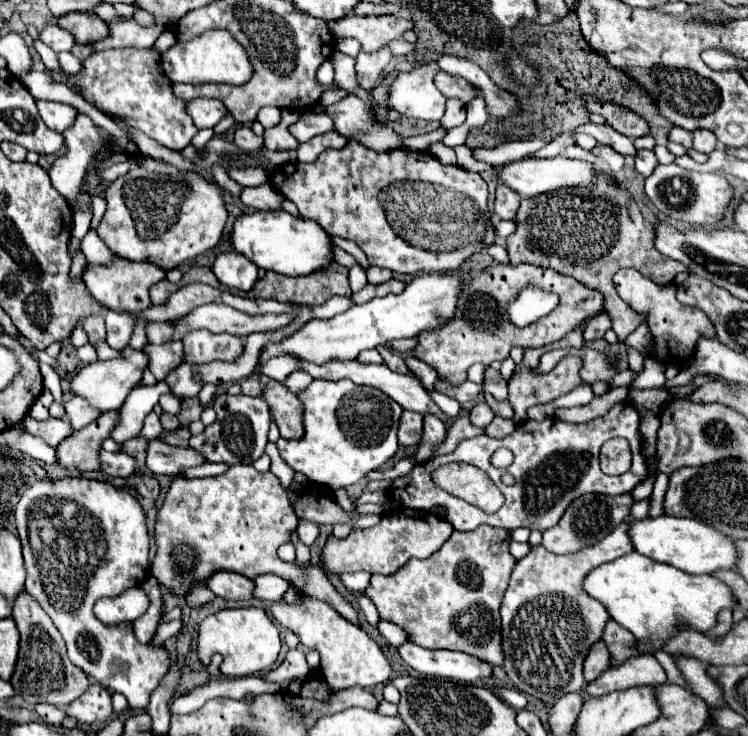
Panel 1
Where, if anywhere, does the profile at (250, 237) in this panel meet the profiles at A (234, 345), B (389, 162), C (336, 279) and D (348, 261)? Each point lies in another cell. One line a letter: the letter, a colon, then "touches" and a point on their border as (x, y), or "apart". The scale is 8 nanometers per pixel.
A: apart
B: touches (316, 222)
C: touches (299, 275)
D: touches (332, 252)

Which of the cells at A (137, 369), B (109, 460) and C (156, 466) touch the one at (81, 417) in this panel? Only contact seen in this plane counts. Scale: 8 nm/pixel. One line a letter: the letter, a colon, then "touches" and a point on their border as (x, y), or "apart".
A: touches (88, 403)
B: apart
C: apart

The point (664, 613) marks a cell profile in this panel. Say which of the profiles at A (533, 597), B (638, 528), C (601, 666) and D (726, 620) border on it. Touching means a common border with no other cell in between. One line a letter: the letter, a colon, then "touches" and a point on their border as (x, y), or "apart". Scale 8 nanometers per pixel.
A: touches (592, 569)
B: touches (670, 565)
C: apart
D: touches (717, 616)

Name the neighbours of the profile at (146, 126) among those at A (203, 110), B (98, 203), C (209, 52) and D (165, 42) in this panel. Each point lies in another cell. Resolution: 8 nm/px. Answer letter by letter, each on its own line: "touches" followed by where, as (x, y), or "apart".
A: touches (190, 116)
B: apart
C: touches (163, 70)
D: touches (155, 50)

